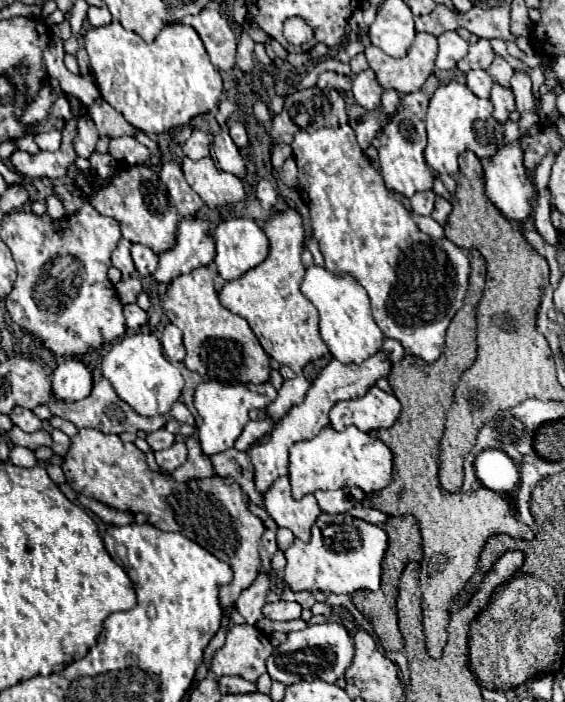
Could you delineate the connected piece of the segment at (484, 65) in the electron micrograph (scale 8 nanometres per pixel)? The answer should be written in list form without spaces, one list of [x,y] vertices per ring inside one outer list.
[[[478,40],[474,44],[470,44],[468,54],[458,62],[458,68],[462,72],[470,72],[470,70],[488,70],[488,66],[494,60],[494,50],[490,46],[488,40]]]

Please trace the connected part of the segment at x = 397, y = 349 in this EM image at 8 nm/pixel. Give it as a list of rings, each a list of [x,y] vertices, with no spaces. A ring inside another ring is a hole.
[[[386,338],[386,340],[384,340],[384,346],[382,346],[382,350],[388,350],[388,352],[392,352],[392,362],[394,362],[394,364],[402,360],[404,348],[402,348],[402,344],[400,344],[398,340],[394,340],[394,338]]]

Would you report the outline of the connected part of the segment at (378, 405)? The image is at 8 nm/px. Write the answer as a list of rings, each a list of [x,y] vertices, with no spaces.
[[[372,386],[366,396],[356,400],[336,402],[330,410],[330,426],[344,430],[344,426],[356,426],[362,432],[390,428],[400,416],[400,402],[394,394],[386,394]]]

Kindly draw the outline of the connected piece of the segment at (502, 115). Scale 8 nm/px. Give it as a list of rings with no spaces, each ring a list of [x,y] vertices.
[[[494,84],[494,86],[492,86],[490,102],[494,104],[492,116],[494,116],[500,124],[504,124],[504,122],[508,120],[508,114],[516,108],[516,106],[514,106],[514,94],[512,94],[512,90],[502,88],[500,84]]]

